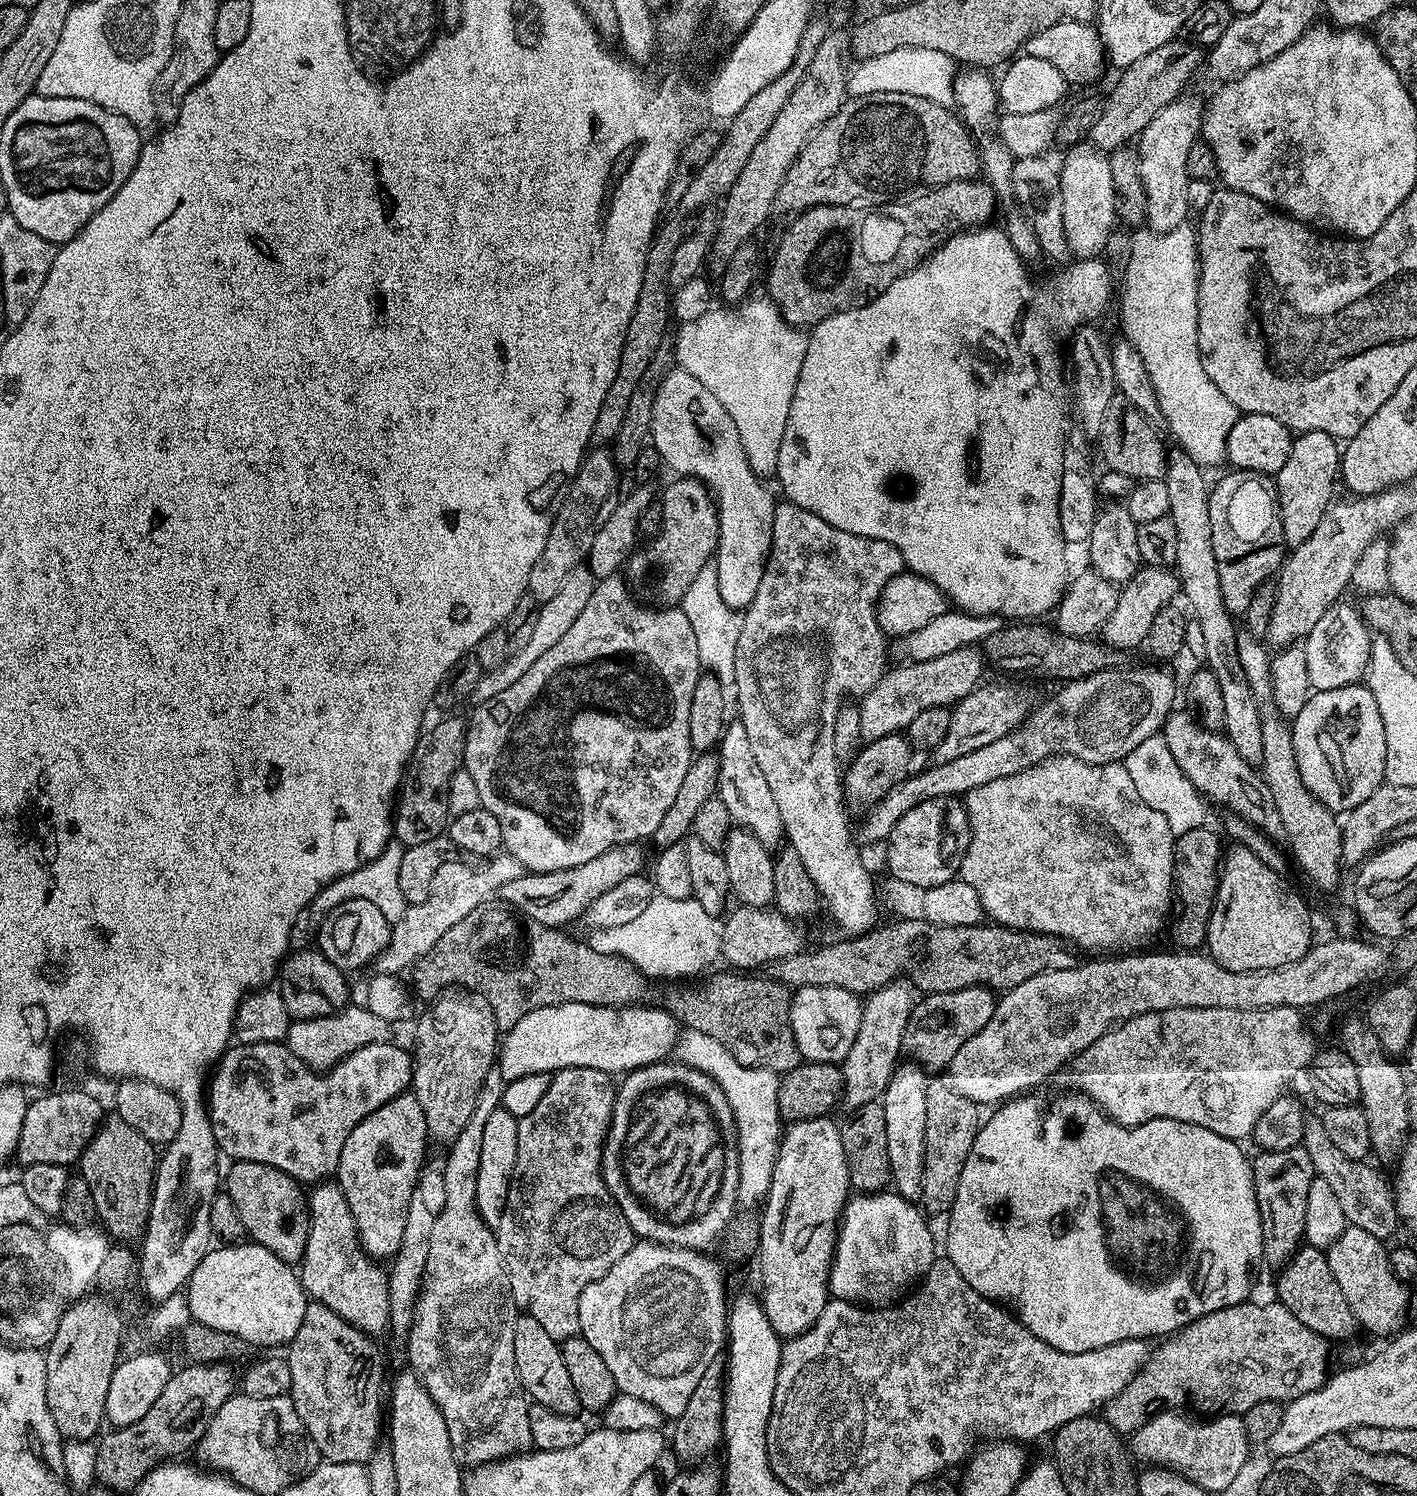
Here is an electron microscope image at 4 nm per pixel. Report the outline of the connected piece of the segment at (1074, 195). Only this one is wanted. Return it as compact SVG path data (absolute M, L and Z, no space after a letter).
M1088 142L1069 147L1067 152L1068 157L1063 157L1060 166L1062 222L1066 222L1066 242L1070 242L1073 257L1081 260L1099 257L1118 224L1110 162L1105 153Z

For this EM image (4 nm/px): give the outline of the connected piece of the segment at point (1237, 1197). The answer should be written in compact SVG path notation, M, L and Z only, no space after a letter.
M1021 1094L995 1109L992 1117L983 1121L980 1133L974 1138L970 1158L962 1166L958 1190L948 1220L948 1252L946 1259L954 1262L958 1274L970 1282L978 1294L1005 1309L1011 1310L1042 1342L1063 1352L1093 1352L1123 1340L1148 1340L1152 1336L1168 1338L1187 1328L1198 1318L1214 1310L1245 1303L1252 1292L1252 1271L1264 1259L1262 1250L1262 1218L1258 1198L1254 1194L1252 1162L1237 1141L1222 1138L1206 1126L1194 1126L1177 1120L1151 1120L1136 1128L1123 1128L1111 1120L1086 1095L1071 1094L1056 1100L1045 1114L1035 1095Z

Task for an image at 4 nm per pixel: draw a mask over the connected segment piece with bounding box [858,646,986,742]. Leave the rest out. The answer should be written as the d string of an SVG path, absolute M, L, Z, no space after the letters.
M979 647L956 649L930 661L906 662L901 668L889 667L880 681L859 701L861 741L867 742L903 733L930 706L943 708L959 704L966 694L979 688L985 679L986 656Z

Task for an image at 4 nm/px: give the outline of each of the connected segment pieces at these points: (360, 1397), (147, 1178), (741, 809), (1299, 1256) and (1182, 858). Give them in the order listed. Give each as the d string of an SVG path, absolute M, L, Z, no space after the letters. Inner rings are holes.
M309 1302L306 1314L302 1314L302 1326L298 1326L298 1334L294 1334L291 1344L286 1348L286 1359L290 1368L290 1395L294 1402L294 1410L298 1410L298 1418L302 1418L302 1426L310 1434L314 1446L321 1457L330 1464L362 1464L376 1455L381 1447L382 1438L382 1400L380 1391L385 1391L384 1368L376 1359L380 1352L369 1333L355 1328L346 1322L330 1306L319 1302Z
M115 1114L101 1123L94 1138L85 1146L78 1161L78 1172L86 1186L94 1190L97 1217L104 1219L103 1227L113 1241L132 1242L128 1240L139 1241L143 1237L148 1227L157 1163L158 1152L154 1145Z
M733 719L725 727L724 737L720 739L718 745L718 755L720 757L718 798L726 802L726 810L730 810L733 825L754 834L758 842L769 846L779 845L785 839L782 814L778 814L774 794L770 790L770 785L766 783L766 777L762 775L758 762L754 759L754 749L750 746L750 734L746 734L746 726L742 726L740 719Z
M1301 1246L1277 1276L1280 1277L1276 1280L1275 1299L1284 1304L1286 1310L1290 1310L1290 1314L1302 1322L1302 1326L1310 1326L1310 1330L1329 1342L1348 1340L1358 1332L1354 1310L1350 1310L1346 1294L1342 1294L1338 1282L1334 1282L1334 1270L1330 1270L1328 1257L1321 1249Z
M1205 826L1182 833L1175 837L1176 853L1174 854L1174 896L1178 901L1178 911L1170 924L1172 940L1177 949L1196 950L1205 943L1212 907L1216 901L1216 888L1220 884L1222 867L1222 848L1220 840ZM1180 908L1180 913L1179 912ZM1176 920L1176 921L1175 921Z

